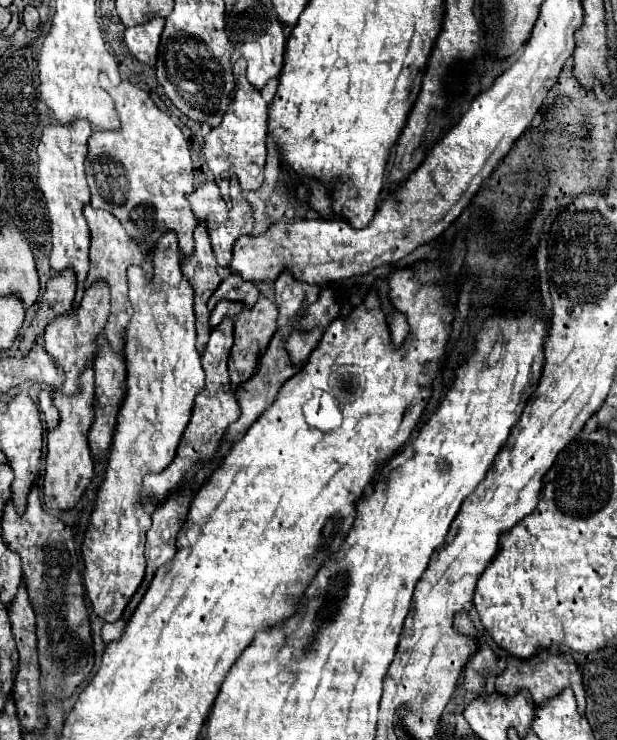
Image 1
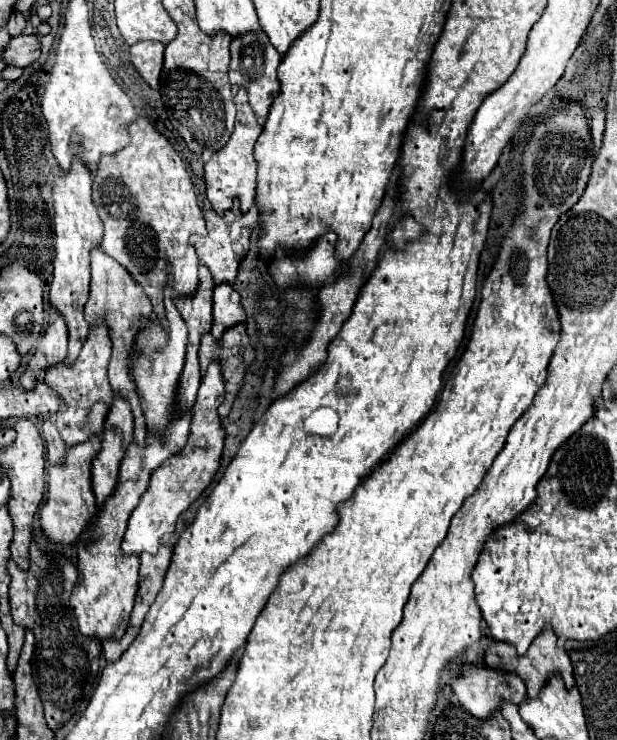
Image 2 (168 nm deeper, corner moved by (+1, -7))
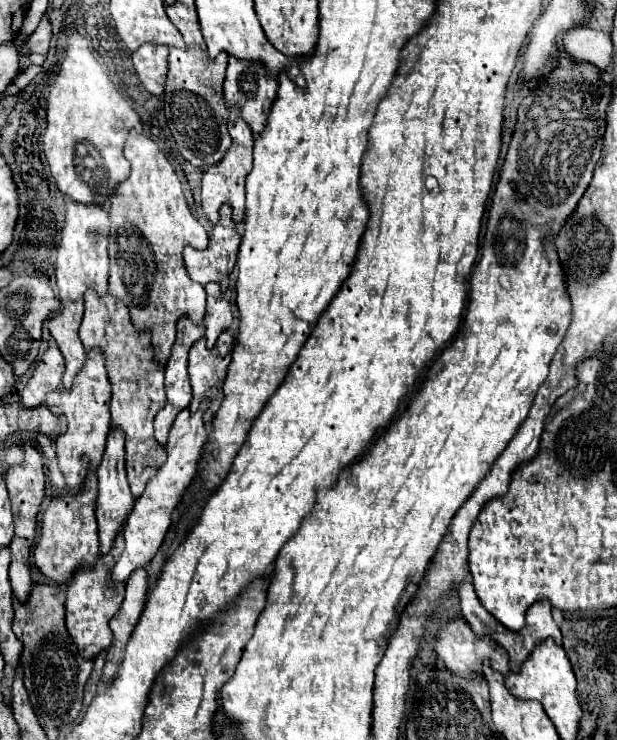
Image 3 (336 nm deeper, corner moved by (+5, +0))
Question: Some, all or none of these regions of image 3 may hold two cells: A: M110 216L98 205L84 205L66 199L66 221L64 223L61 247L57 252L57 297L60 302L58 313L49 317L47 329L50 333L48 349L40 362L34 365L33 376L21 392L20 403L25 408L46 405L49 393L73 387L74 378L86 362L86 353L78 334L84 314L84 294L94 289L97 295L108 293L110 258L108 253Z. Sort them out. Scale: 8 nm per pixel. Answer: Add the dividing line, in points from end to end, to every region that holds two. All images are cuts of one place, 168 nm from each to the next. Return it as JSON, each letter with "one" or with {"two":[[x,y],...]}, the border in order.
{"A":{"two":[[51,337],[56,343],[64,361],[65,369],[61,377],[62,388]]}}

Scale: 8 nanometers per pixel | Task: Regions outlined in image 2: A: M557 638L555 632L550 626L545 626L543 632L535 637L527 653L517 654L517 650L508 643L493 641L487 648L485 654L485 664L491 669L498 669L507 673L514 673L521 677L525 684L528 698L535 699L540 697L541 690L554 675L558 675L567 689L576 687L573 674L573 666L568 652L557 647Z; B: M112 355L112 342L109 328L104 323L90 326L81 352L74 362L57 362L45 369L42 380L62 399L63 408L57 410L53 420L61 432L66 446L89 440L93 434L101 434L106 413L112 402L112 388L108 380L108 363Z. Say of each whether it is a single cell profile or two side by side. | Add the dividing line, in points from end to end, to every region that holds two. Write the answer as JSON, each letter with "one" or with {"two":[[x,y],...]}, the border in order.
{"A":"one","B":"one"}

